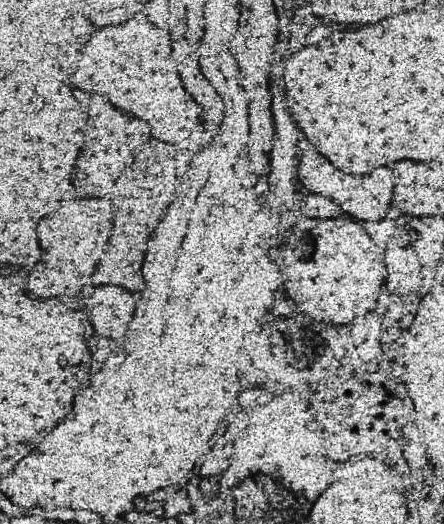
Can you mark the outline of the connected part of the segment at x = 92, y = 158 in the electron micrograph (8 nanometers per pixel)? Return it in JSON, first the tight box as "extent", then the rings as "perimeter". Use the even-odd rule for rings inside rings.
{"extent":[72,94,152,198],"perimeter":[[[92,94],[86,104],[85,142],[72,170],[72,185],[81,198],[107,198],[113,192],[113,184],[119,172],[137,158],[137,154],[152,140],[152,136],[149,125],[148,130],[145,130],[145,122],[115,108],[103,96]]]}

